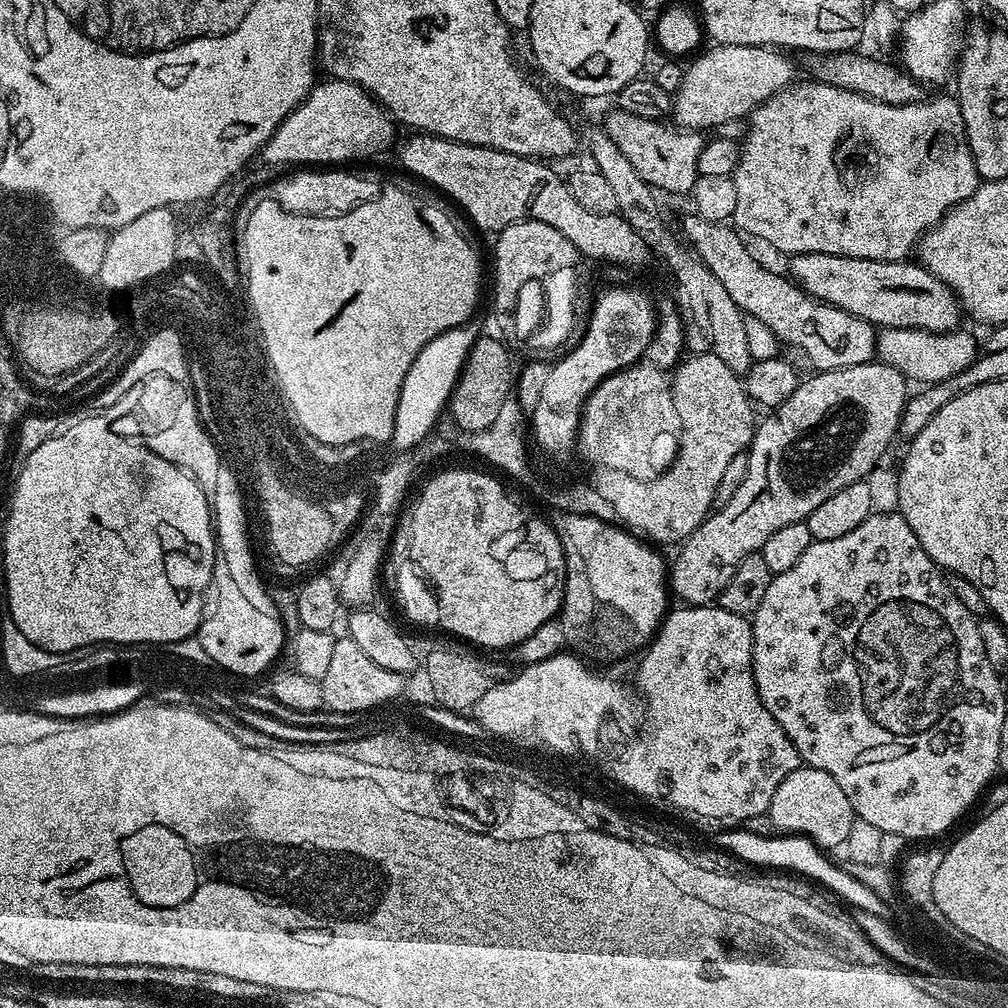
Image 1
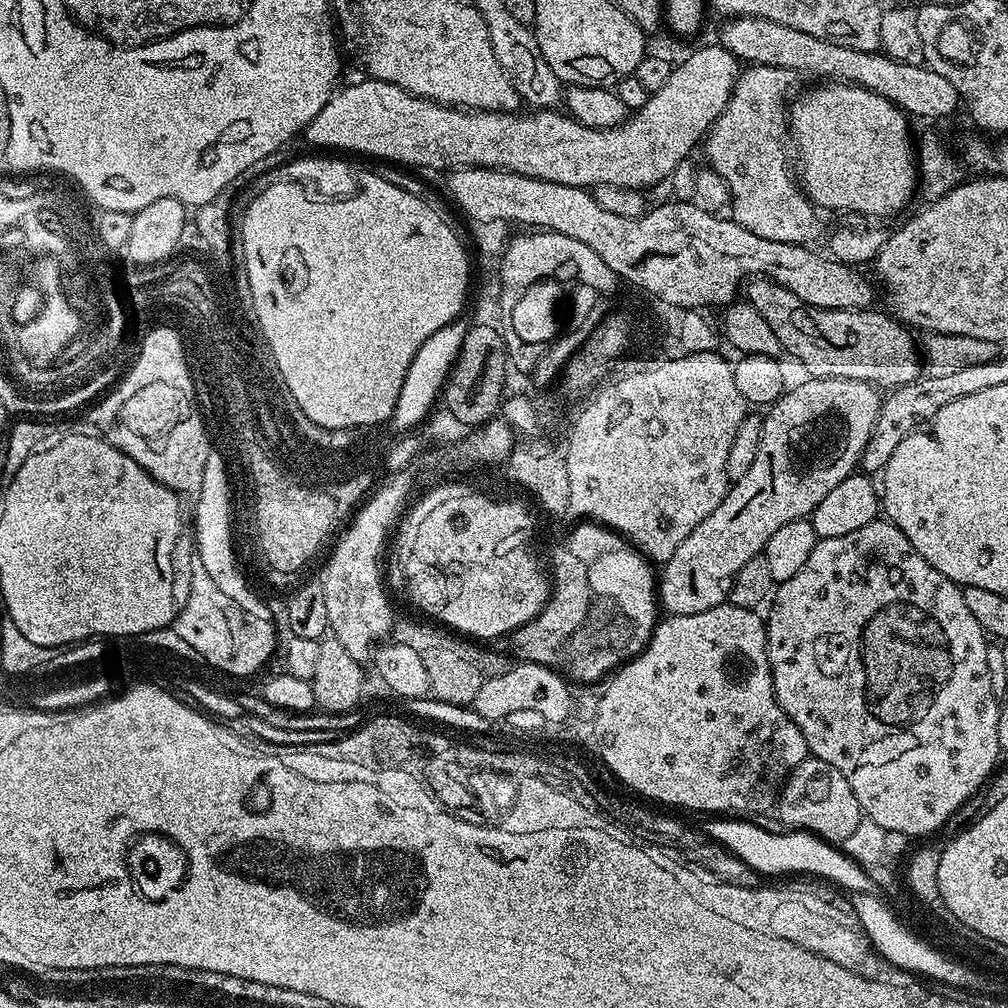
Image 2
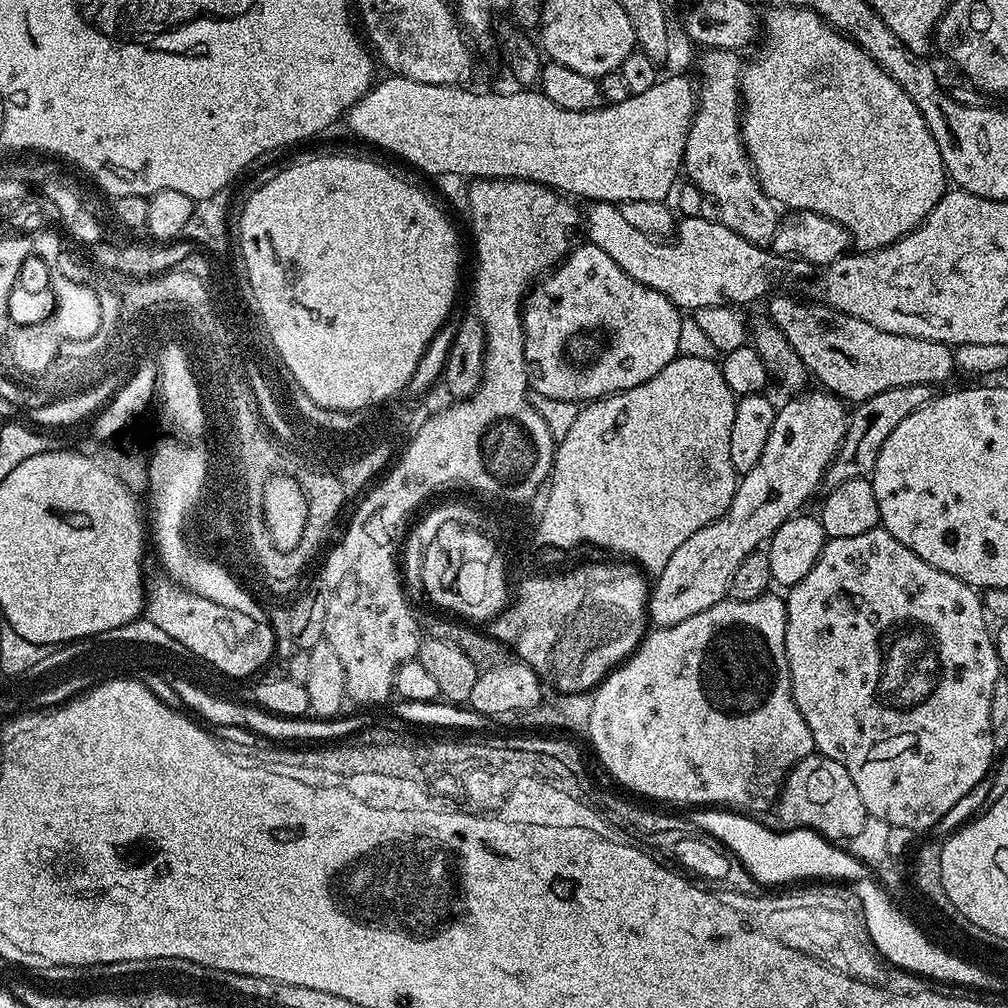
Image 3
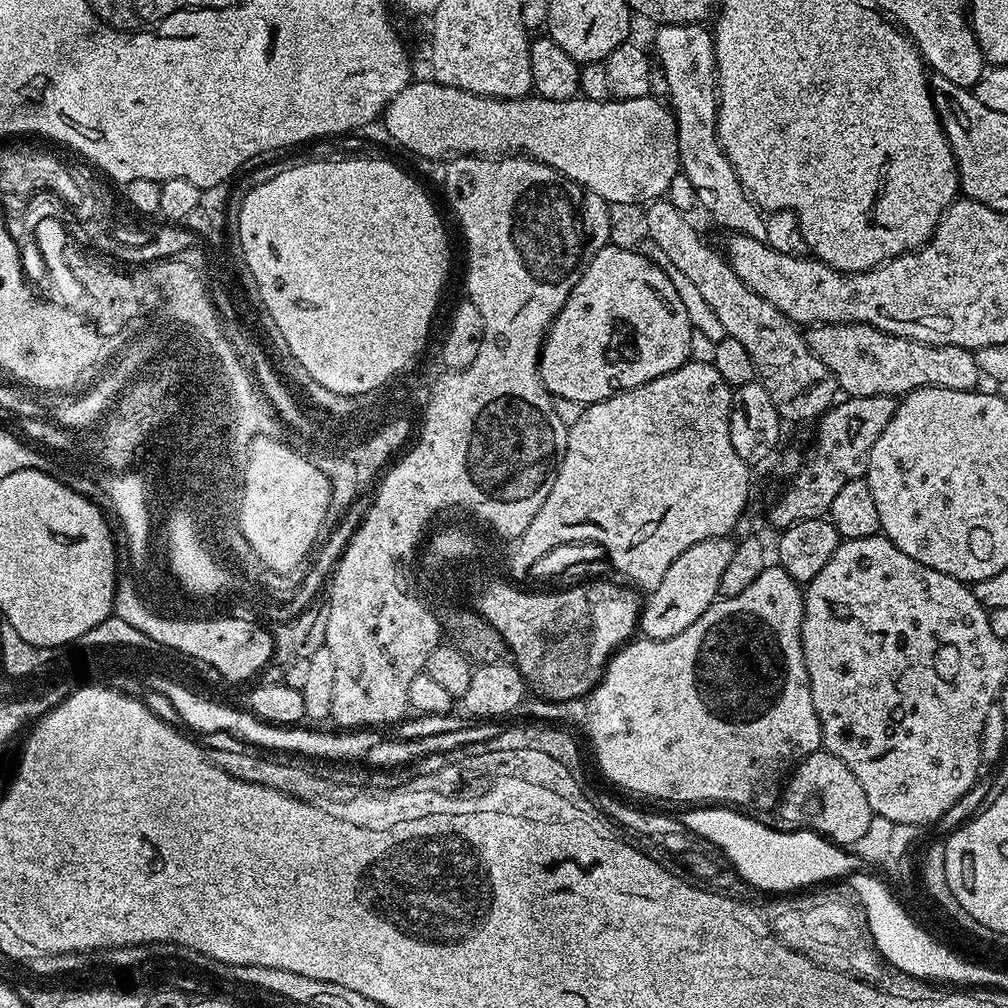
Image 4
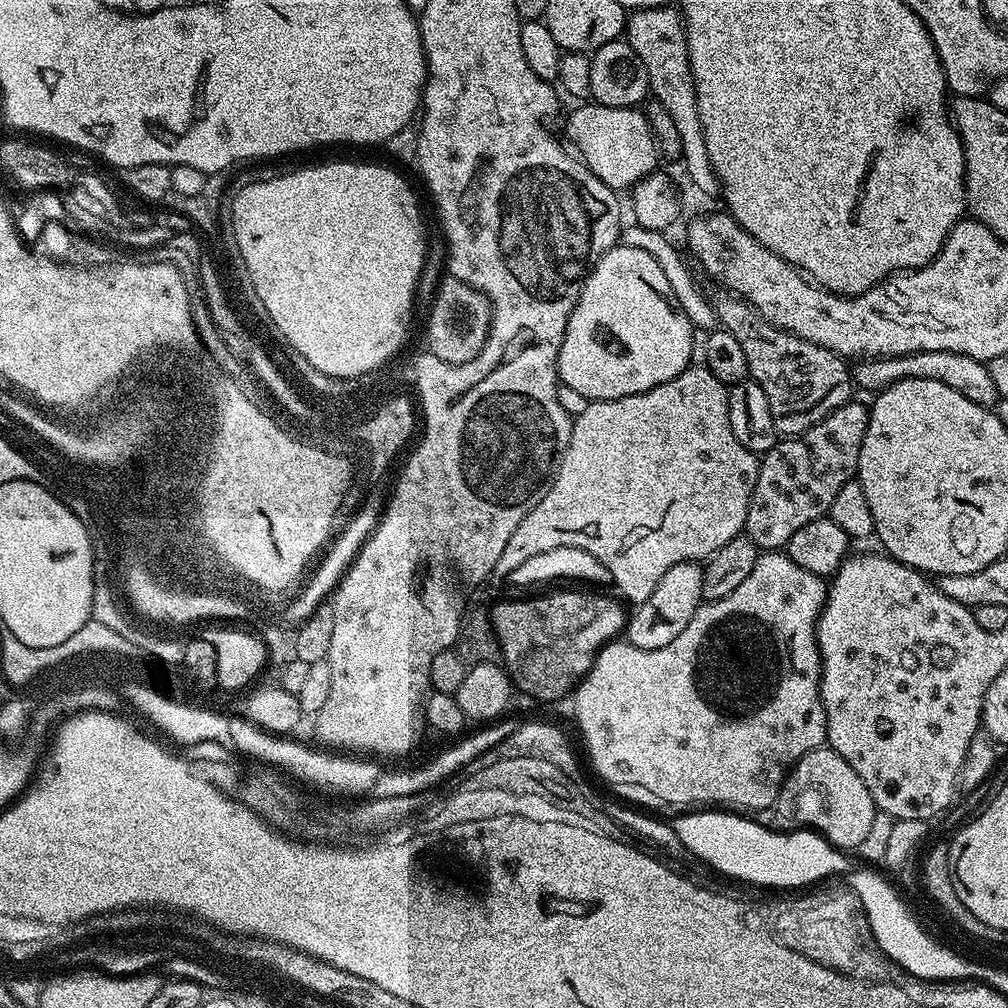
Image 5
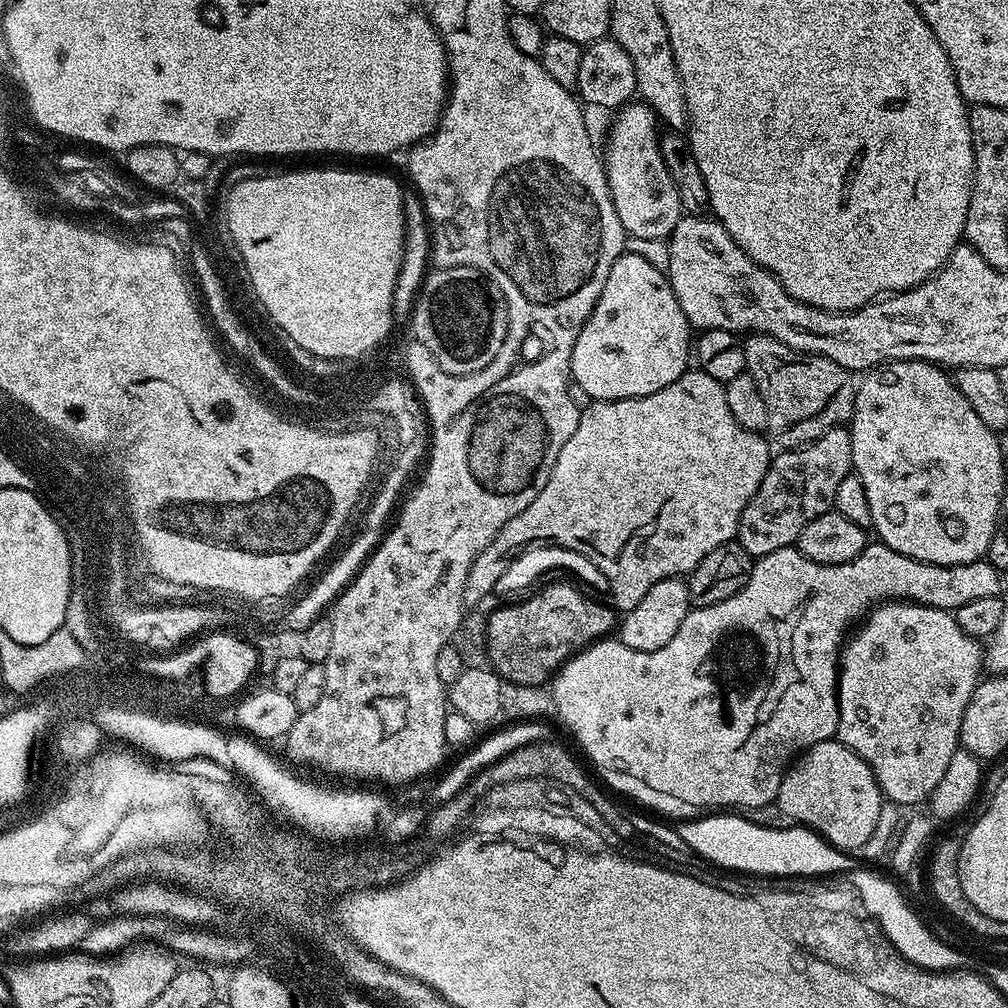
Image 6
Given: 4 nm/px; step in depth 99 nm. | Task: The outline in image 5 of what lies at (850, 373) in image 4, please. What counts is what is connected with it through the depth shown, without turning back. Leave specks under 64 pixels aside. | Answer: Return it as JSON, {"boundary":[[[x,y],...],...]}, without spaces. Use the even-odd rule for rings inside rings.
{"boundary":[[[930,350],[929,352],[911,352],[905,356],[882,356],[864,358],[854,368],[854,384],[857,389],[865,388],[869,394],[881,392],[894,382],[905,378],[930,378],[941,380],[946,386],[958,390],[962,398],[970,398],[970,402],[978,402],[985,406],[997,403],[998,397],[994,381],[990,378],[987,363],[978,358],[970,358],[970,354],[954,354],[950,350]]]}

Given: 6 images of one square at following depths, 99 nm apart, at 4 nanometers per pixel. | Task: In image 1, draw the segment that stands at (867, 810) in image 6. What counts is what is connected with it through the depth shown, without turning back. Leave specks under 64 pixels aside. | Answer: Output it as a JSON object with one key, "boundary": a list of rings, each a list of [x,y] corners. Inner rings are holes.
{"boundary":[[[807,766],[795,768],[783,780],[767,813],[781,833],[807,837],[821,850],[833,850],[844,842],[854,819],[850,798],[846,798],[842,786],[838,786],[826,770]]]}

